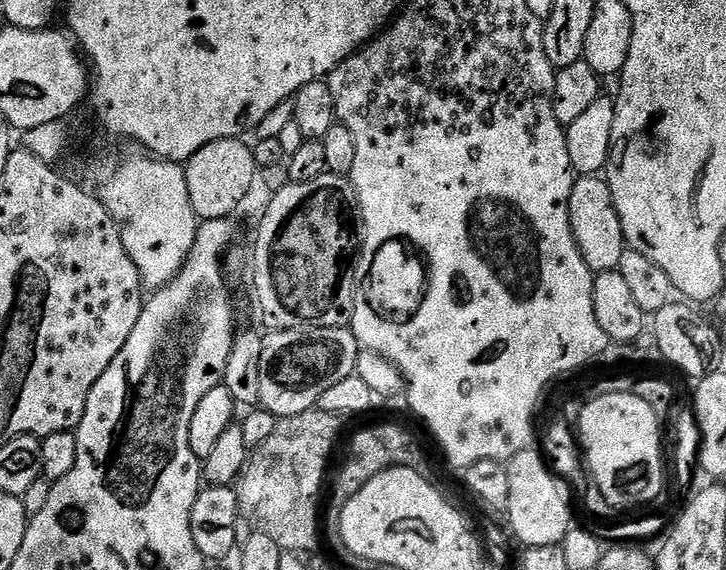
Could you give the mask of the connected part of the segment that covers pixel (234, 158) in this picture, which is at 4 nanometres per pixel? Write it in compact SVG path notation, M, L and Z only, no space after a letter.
M243 139L219 140L210 142L210 146L202 146L202 150L195 152L191 158L183 165L186 174L186 190L190 190L190 206L194 206L194 214L201 221L205 220L227 220L235 217L236 211L240 208L240 203L248 196L248 191L258 180L258 169L256 159L249 145L244 145Z

